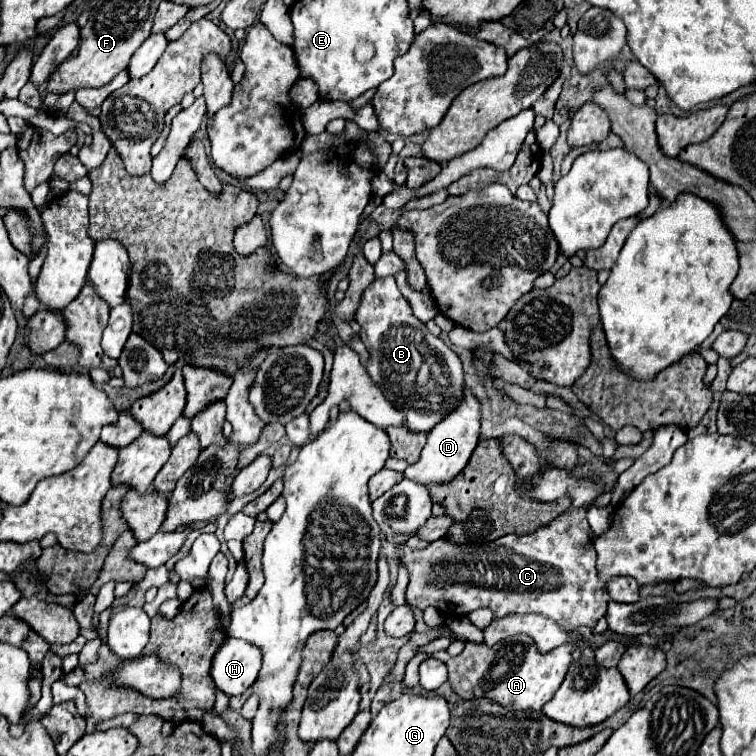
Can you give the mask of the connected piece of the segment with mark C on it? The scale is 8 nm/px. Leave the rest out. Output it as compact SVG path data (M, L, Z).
M569 507L565 513L553 519L553 523L537 529L535 533L529 535L509 533L505 537L499 537L497 541L481 545L457 545L449 539L433 541L425 549L415 551L403 545L397 549L397 561L409 571L407 603L421 611L425 611L427 607L435 607L445 617L463 617L475 609L489 607L493 611L493 619L501 619L503 615L509 613L519 615L537 613L557 621L567 631L575 631L581 625L591 629L605 615L609 595L605 591L605 585L597 577L595 569L597 555L593 551L591 541L595 539L595 535L585 515L587 515L585 509Z

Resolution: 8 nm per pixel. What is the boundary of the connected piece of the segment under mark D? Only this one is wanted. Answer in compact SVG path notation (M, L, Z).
M465 389L461 403L441 423L437 423L437 427L433 427L433 431L429 431L427 445L421 451L421 459L403 471L405 478L413 479L423 485L451 481L467 465L473 449L477 447L479 425L481 425L481 403L469 389Z

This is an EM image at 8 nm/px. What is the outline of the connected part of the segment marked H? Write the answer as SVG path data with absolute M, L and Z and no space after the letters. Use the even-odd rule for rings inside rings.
M229 637L215 653L211 677L219 691L227 697L243 695L257 679L261 667L261 653L243 639Z

